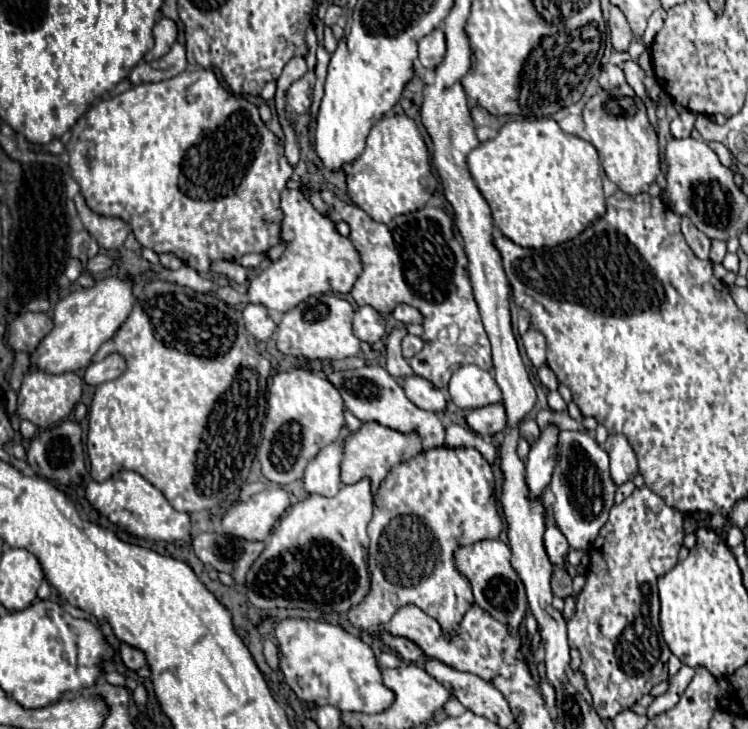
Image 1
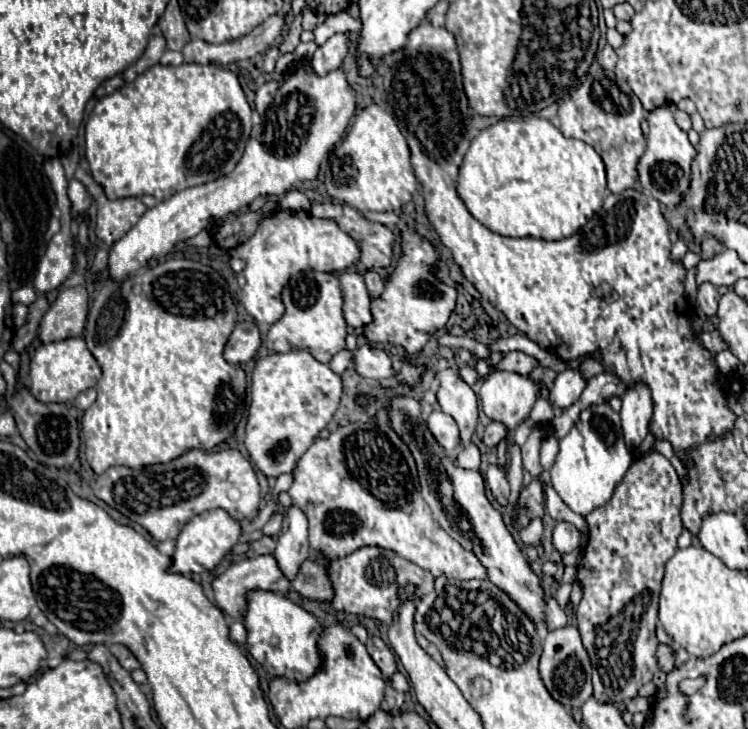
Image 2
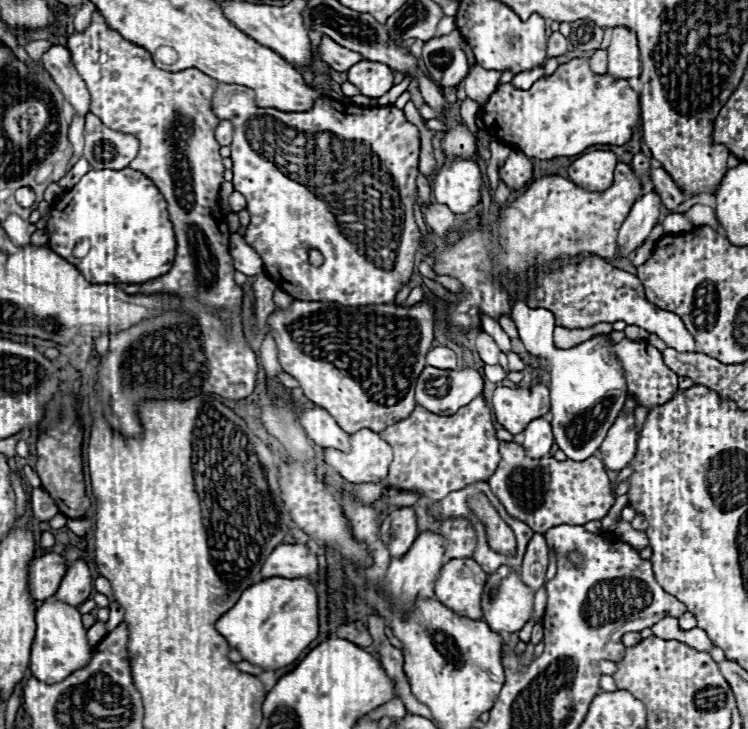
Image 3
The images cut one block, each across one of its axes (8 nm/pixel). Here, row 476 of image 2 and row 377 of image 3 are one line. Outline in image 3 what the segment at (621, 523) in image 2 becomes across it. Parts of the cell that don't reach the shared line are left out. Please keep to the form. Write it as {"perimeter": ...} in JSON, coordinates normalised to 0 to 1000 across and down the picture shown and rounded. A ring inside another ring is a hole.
{"perimeter":[[[832,466],[832,469],[818,475],[818,483],[824,486],[824,491],[829,491],[834,519],[840,524],[840,540],[853,557],[861,557],[864,562],[872,562],[874,557],[885,557],[893,549],[898,549],[898,543],[906,535],[906,516],[898,508],[893,508],[893,502],[888,502],[882,480],[877,480],[866,469]]]}

